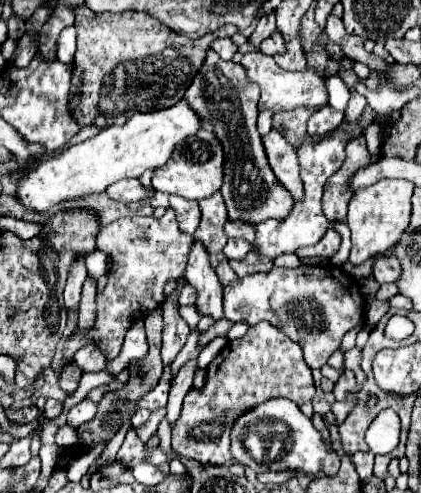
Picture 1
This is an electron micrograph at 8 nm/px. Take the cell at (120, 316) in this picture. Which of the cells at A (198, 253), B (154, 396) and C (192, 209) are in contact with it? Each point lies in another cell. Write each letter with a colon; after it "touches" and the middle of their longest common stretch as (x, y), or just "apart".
A: touches (187, 260)
B: apart
C: touches (177, 223)

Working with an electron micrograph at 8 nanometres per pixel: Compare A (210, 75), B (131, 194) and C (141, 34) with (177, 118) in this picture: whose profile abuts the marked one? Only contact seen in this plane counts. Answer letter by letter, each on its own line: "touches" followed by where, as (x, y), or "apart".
A: touches (193, 110)
B: touches (120, 179)
C: touches (143, 112)

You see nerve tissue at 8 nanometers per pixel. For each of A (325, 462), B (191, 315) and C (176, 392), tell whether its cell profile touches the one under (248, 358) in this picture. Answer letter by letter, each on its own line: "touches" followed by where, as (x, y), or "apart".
A: touches (251, 410)
B: apart
C: touches (181, 408)

